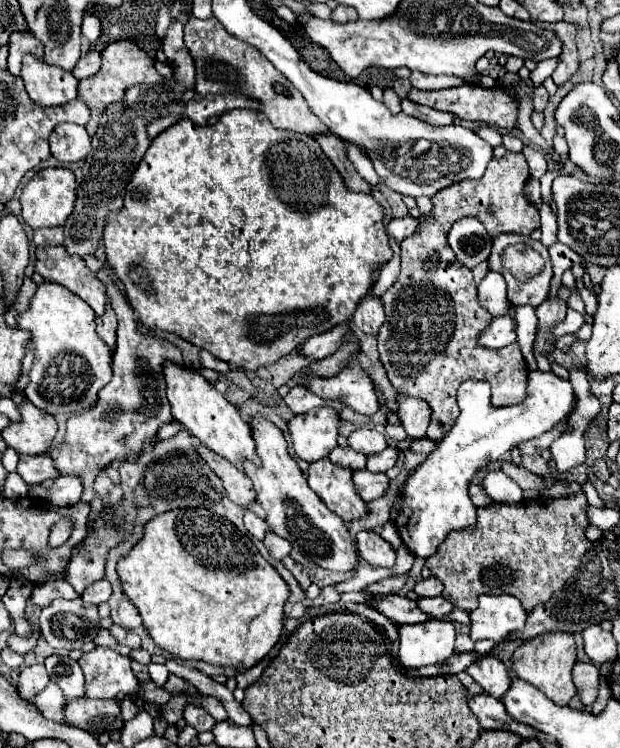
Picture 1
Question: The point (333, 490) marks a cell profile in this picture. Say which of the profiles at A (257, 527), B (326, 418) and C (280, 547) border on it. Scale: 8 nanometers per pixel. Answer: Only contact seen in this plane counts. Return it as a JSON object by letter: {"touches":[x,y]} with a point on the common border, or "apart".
{"A":"apart","B":{"touches":[318,459]},"C":"apart"}

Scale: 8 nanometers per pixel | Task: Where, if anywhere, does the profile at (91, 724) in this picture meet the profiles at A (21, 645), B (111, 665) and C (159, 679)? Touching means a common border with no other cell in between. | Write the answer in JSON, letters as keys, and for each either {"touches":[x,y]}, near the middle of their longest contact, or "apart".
{"A":"apart","B":{"touches":[99,698]},"C":"apart"}

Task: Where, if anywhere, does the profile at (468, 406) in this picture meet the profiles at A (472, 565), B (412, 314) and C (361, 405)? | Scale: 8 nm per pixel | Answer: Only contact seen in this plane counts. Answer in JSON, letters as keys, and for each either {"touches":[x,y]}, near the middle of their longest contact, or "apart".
{"A":{"touches":[453,532]},"B":{"touches":[490,399]},"C":"apart"}

